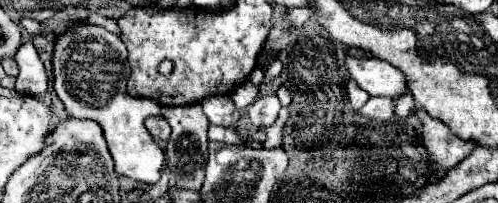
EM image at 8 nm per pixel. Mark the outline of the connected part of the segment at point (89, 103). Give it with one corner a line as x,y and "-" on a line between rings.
85,20
77,24
77,30
69,26
55,38
53,44
53,76
55,92
65,104
67,114
73,118
95,120
103,128
109,152
115,160
115,172
147,184
157,182
165,156
145,128
145,120
149,116
159,118
163,114
157,102
127,94
125,86
129,78
129,64
127,48
121,38

